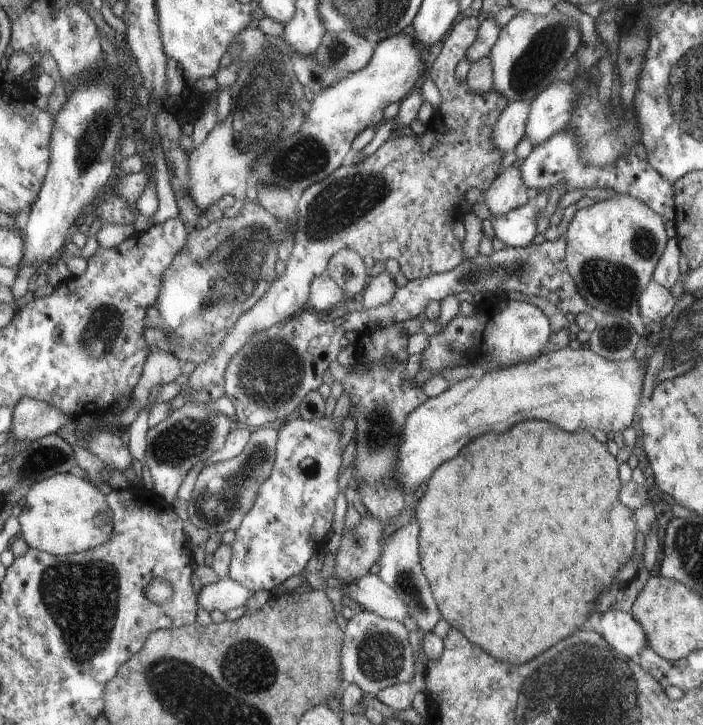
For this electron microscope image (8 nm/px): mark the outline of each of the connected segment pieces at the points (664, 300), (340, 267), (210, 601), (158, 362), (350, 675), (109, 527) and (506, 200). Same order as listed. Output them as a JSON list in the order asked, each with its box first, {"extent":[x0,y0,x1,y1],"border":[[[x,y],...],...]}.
[{"extent":[639,280,676,322],"border":[[[653,280],[639,297],[640,314],[646,322],[662,321],[672,313],[676,300],[670,289]]]},{"extent":[323,248,370,298],"border":[[[346,248],[328,260],[327,271],[323,276],[332,278],[348,298],[359,298],[370,279],[367,273],[368,269],[360,254]]]},{"extent":[198,577,256,613],"border":[[[224,577],[219,582],[203,586],[198,594],[198,600],[200,600],[200,606],[208,613],[214,610],[226,613],[248,604],[255,593],[256,591],[244,588],[242,584],[238,584],[229,577]]]},{"extent":[133,348,182,402],"border":[[[152,348],[144,374],[136,384],[133,398],[144,402],[146,398],[152,399],[155,389],[165,383],[170,383],[180,376],[182,363],[166,350]]]},{"extent":[340,611,414,694],"border":[[[356,611],[343,632],[340,678],[346,685],[354,683],[362,691],[372,694],[399,683],[413,681],[414,658],[408,632],[404,624],[394,619],[384,619],[373,611]]]},{"extent":[17,473,115,556],"border":[[[60,473],[52,478],[40,479],[17,503],[17,519],[22,527],[18,535],[24,538],[30,548],[55,556],[67,556],[88,551],[90,548],[107,542],[112,537],[115,520],[112,518],[112,510],[106,504],[106,500],[107,497],[98,488],[94,488],[92,483],[70,473]]]},{"extent":[484,166,529,218],"border":[[[510,166],[500,174],[491,188],[484,190],[484,204],[488,206],[490,218],[504,216],[513,209],[525,206],[529,202],[528,187],[524,184],[520,169]]]}]

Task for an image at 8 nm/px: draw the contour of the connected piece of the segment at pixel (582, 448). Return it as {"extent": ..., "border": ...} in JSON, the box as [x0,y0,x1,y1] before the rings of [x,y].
{"extent":[416,420,636,665],"border":[[[528,420],[524,424],[516,424],[516,428],[510,428],[504,434],[484,434],[472,440],[472,444],[468,444],[468,448],[460,452],[460,456],[456,456],[452,462],[448,460],[448,464],[442,464],[432,474],[424,496],[416,501],[416,520],[420,526],[424,524],[424,536],[419,533],[423,573],[432,584],[432,593],[435,594],[436,603],[443,613],[444,620],[451,628],[460,630],[471,644],[479,645],[497,660],[514,665],[532,661],[562,638],[574,634],[584,624],[584,618],[588,618],[588,614],[594,610],[600,594],[616,580],[618,570],[628,563],[634,550],[636,522],[632,512],[618,500],[620,486],[622,482],[618,476],[616,458],[608,452],[606,444],[598,442],[588,430],[564,432],[550,422]]]}

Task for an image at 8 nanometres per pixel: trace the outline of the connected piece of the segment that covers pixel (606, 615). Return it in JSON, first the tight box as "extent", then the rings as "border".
{"extent":[598,610,647,659],"border":[[[608,610],[598,615],[600,636],[611,644],[612,648],[618,653],[636,659],[642,648],[647,647],[647,636],[639,622],[634,619],[630,611]]]}

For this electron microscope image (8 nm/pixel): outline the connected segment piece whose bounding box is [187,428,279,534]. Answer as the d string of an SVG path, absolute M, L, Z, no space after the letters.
M272 428L251 430L248 444L238 456L206 465L198 474L196 486L188 503L188 519L199 529L206 529L210 534L236 531L247 513L255 507L262 485L271 477L275 459L278 455L279 432Z

